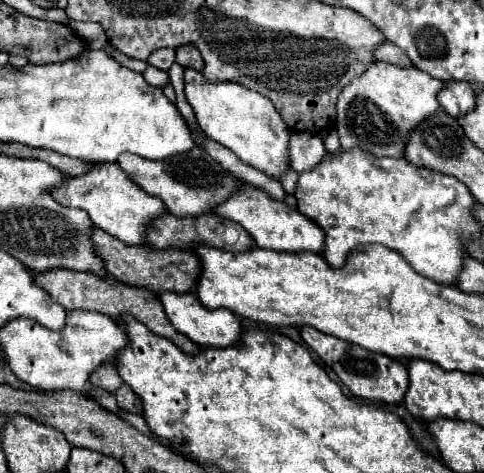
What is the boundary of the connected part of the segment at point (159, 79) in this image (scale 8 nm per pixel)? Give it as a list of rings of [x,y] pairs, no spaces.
[[[149,65],[149,67],[145,69],[143,77],[145,77],[145,81],[147,81],[149,85],[155,85],[155,87],[163,87],[163,85],[169,81],[169,75],[167,75],[165,71],[153,67],[153,65]]]

